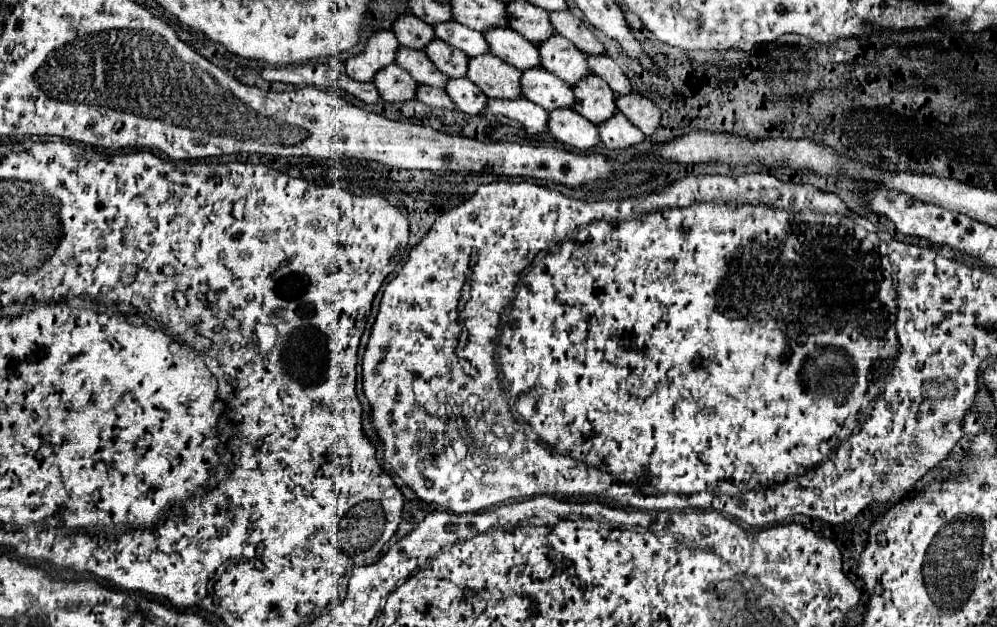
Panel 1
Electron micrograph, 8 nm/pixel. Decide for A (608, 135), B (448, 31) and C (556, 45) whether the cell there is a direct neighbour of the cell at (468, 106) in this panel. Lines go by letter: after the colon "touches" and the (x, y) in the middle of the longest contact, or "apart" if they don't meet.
A: apart
B: apart
C: apart

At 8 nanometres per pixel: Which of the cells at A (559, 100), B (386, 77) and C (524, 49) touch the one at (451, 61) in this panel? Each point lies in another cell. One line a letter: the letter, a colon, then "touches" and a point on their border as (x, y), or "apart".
A: apart
B: apart
C: apart

